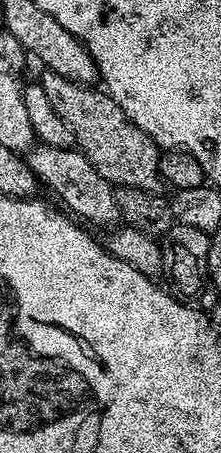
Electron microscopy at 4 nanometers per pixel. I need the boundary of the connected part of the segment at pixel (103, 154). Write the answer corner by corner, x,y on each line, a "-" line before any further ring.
44,73
41,85
45,88
45,96
49,96
49,104
61,120
73,132
75,146
97,168
101,176
110,182
112,187
132,186
152,192
161,186
159,176
159,155
161,153
155,141
141,128
128,122
125,112
102,89
91,84
74,82
60,74

